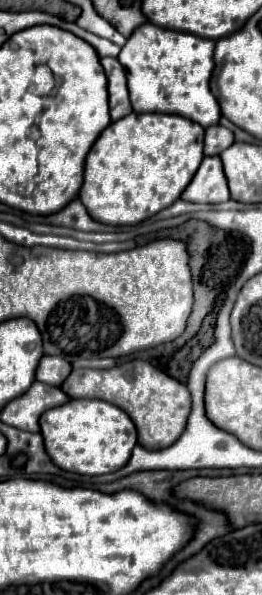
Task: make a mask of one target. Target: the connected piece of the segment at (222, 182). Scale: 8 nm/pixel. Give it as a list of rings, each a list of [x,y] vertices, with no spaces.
[[[204,156],[194,179],[184,189],[182,199],[192,203],[222,203],[230,199],[220,156]]]

